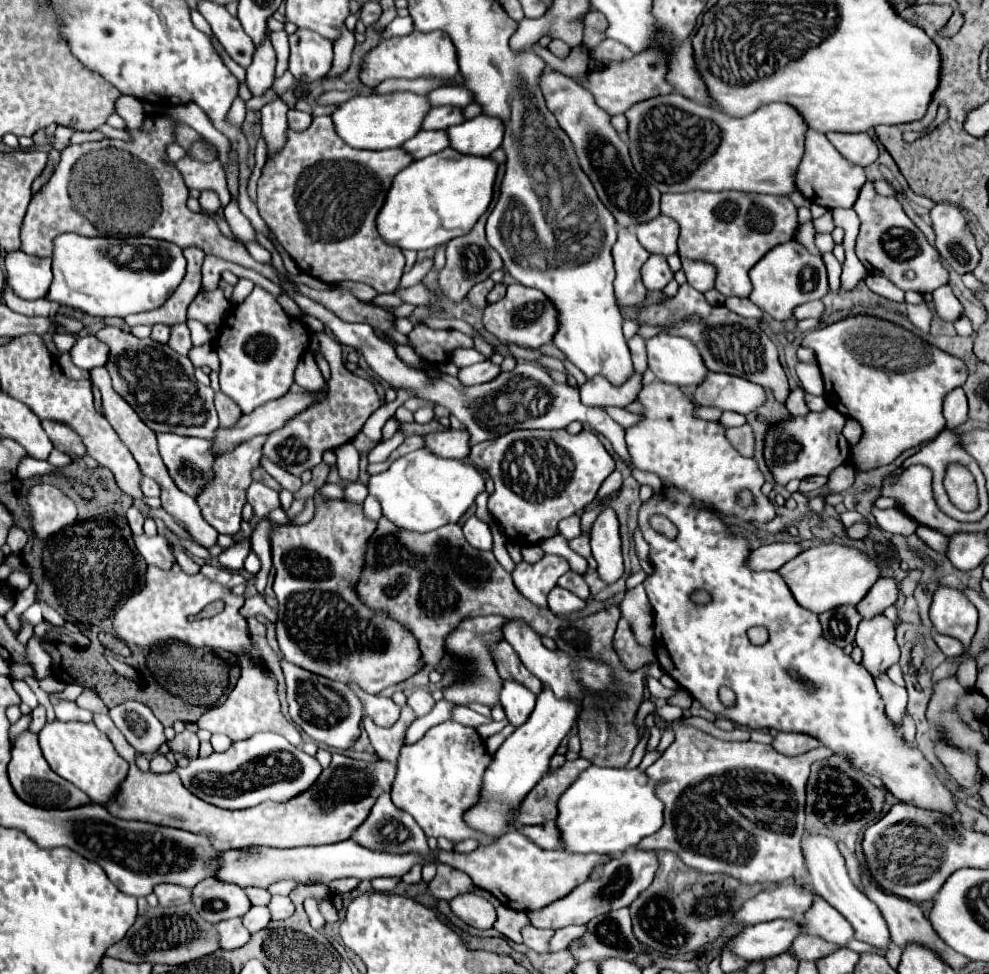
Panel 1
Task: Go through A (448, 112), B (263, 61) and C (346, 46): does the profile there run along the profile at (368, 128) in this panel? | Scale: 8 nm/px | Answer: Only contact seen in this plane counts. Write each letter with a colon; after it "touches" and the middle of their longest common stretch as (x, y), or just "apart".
A: touches (425, 117)
B: apart
C: apart

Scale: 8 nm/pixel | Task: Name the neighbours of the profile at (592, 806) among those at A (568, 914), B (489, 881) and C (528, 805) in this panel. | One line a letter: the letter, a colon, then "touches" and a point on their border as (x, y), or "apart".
A: touches (628, 848)
B: touches (585, 853)
C: touches (566, 789)

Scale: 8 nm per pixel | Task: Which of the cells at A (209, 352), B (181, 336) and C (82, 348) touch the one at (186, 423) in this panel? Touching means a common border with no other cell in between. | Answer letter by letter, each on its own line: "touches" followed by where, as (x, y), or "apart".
A: touches (191, 361)
B: touches (175, 351)
C: touches (105, 346)

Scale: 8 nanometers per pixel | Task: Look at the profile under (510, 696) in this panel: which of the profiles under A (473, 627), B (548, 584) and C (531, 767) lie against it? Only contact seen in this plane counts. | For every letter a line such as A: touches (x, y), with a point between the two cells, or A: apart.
A: touches (500, 690)
B: apart
C: touches (530, 714)

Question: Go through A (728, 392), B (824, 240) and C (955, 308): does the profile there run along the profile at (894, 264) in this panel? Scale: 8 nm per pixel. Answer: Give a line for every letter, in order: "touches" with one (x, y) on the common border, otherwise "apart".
A: apart
B: apart
C: touches (939, 286)

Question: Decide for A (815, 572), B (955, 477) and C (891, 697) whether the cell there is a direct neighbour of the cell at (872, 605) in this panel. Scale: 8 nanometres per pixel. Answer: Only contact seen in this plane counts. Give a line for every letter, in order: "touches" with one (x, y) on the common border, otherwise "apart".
A: touches (868, 591)
B: apart
C: apart

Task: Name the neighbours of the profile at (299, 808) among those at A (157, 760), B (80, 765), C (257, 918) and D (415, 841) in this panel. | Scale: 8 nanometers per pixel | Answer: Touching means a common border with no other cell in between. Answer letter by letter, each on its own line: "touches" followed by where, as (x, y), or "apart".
A: touches (161, 773)
B: touches (118, 785)
C: apart
D: touches (369, 813)

